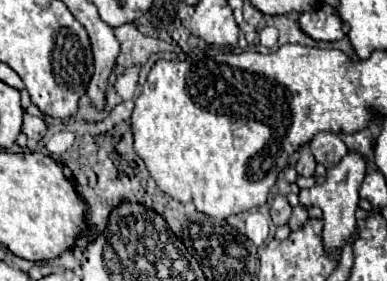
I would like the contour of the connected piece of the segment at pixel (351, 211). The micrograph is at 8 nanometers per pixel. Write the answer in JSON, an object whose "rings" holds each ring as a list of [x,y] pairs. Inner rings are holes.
{"rings":[[[348,150],[348,154],[332,168],[326,172],[326,178],[322,184],[314,184],[312,188],[302,188],[300,190],[300,204],[304,206],[318,206],[324,212],[324,246],[328,250],[342,248],[350,234],[356,228],[356,208],[358,208],[358,188],[366,176],[366,160],[358,150]]]}

